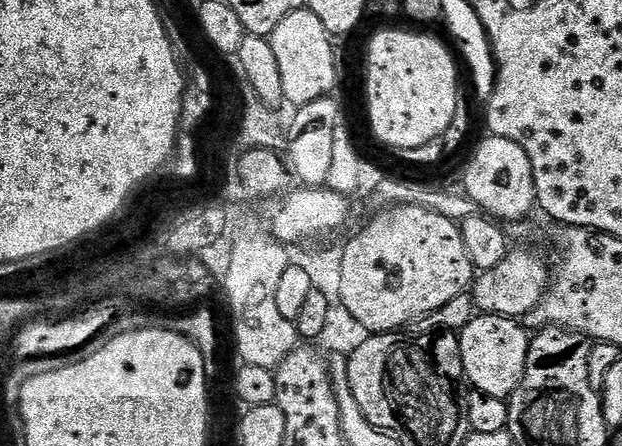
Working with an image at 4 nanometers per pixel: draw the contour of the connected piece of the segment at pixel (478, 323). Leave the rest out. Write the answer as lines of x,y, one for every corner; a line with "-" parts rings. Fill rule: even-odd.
476,314
474,319
458,332
461,361
466,382
474,390
489,393
489,397
510,400
521,385
527,368
531,348
528,328
519,319
506,319
503,315

